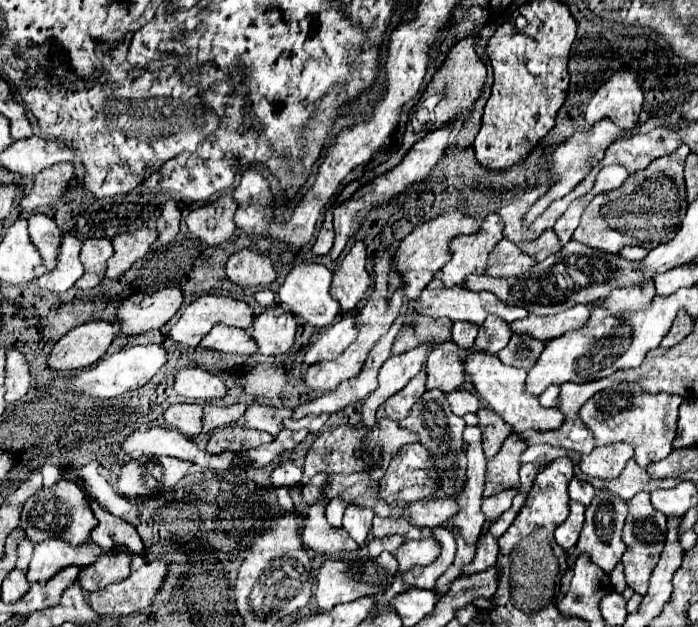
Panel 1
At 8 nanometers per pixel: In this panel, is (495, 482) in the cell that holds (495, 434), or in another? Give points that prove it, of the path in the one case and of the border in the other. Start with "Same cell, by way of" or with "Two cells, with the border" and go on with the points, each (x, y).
Two cells, with the border (487, 460), (490, 460), (496, 453), (498, 453), (498, 451), (502, 448), (503, 442), (506, 440), (506, 437), (509, 437), (513, 433)

